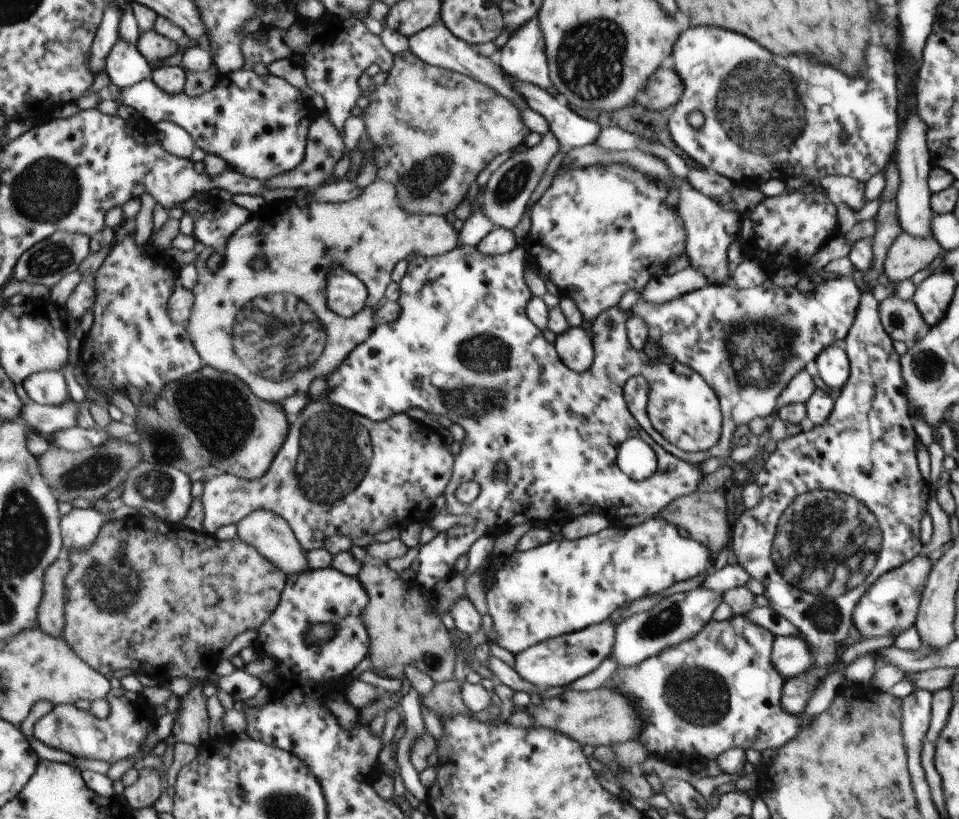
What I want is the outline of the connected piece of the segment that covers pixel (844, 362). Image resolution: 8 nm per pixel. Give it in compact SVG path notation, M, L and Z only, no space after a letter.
M837 344L825 347L815 358L817 375L828 386L839 391L851 374L851 365L847 353Z

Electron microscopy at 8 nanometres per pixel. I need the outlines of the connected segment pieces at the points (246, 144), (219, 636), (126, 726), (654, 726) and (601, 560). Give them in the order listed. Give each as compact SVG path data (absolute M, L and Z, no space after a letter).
M241 69L230 75L221 74L215 88L198 97L190 97L185 91L176 95L169 94L161 90L153 79L145 79L124 88L121 93L121 104L131 106L136 113L152 123L166 120L179 125L193 138L194 146L201 148L205 154L216 154L224 158L233 170L262 181L289 172L304 162L308 132L311 123L319 116L301 89L271 72L259 76L252 69Z
M131 516L119 519L112 519L104 524L101 529L101 536L96 538L88 549L82 551L73 551L69 554L69 560L72 562L72 569L68 572L65 579L66 588L66 627L64 638L69 646L82 658L83 661L90 663L93 669L103 674L111 674L115 670L129 668L134 672L143 673L156 677L158 672L167 676L170 680L177 677L187 677L193 681L198 681L187 695L181 700L178 715L174 724L173 735L177 742L194 744L199 747L207 740L209 732L209 712L207 712L207 696L203 694L203 683L210 674L191 674L191 666L195 664L205 664L207 666L207 656L223 656L225 648L233 644L233 640L247 632L247 630L258 630L263 627L276 608L280 606L280 600L284 592L288 575L281 570L275 563L272 563L266 556L263 556L252 544L239 538L232 541L222 541L216 535L207 534L203 530L195 531L181 524L169 523L158 517Z
M111 689L107 698L111 708L103 720L90 711L81 710L74 703L54 705L51 711L36 721L33 736L43 744L68 752L73 757L101 760L115 764L121 759L134 758L142 750L149 727L153 724L154 707L140 693Z
M732 614L724 621L709 620L693 638L659 651L639 666L617 667L613 672L617 678L609 678L601 687L617 688L617 693L633 700L637 713L645 720L645 728L640 728L635 741L643 745L647 755L673 765L681 766L683 758L715 760L717 755L732 748L753 748L757 752L767 748L778 749L795 739L802 729L810 725L813 717L792 715L780 704L785 678L772 663L774 638L769 629L753 624L744 616Z
M661 516L649 517L631 527L607 526L598 533L577 540L550 540L526 551L513 551L508 555L491 554L482 571L488 612L486 635L490 642L516 655L545 639L603 623L622 604L657 594L675 582L689 580L701 573L707 574L712 571L712 565L713 559L706 547L689 536L679 536L677 530Z

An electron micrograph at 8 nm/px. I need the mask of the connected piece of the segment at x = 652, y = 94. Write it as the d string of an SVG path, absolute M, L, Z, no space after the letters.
M658 69L645 87L647 100L644 106L658 113L667 106L673 106L681 96L682 82L673 69Z

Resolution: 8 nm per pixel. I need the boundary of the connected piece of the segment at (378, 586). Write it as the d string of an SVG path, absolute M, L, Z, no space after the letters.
M372 556L362 558L356 577L368 593L368 603L364 608L363 620L371 641L369 657L372 670L380 674L387 674L410 664L423 674L427 674L434 684L450 681L453 676L453 666L455 666L455 650L450 640L449 630L445 629L440 616L426 599L427 592L419 587L411 587L410 582L403 581L399 574L387 567L386 562Z

